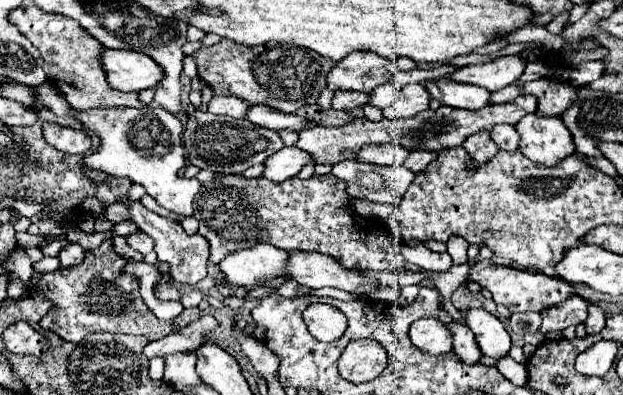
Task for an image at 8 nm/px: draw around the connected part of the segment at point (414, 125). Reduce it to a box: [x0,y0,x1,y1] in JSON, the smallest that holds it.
[294,95,538,165]

